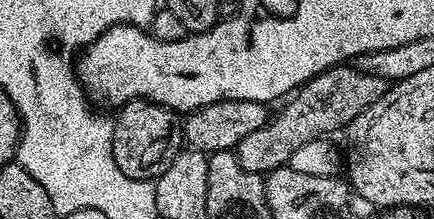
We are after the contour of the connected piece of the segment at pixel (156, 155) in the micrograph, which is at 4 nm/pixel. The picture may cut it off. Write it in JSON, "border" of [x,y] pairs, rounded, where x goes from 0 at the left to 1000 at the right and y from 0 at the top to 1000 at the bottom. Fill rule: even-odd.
{"border":[[[341,452],[293,461],[267,502],[267,516],[270,534],[265,530],[260,553],[260,703],[274,781],[283,781],[283,799],[302,817],[329,817],[332,826],[353,826],[371,808],[376,781],[385,781],[385,763],[403,744],[403,708],[412,708],[422,676],[422,571],[410,521]]]}

